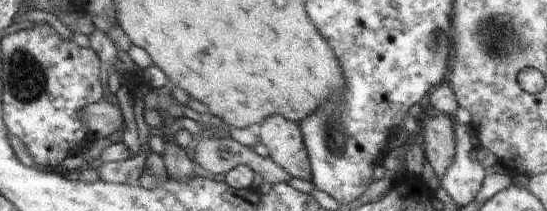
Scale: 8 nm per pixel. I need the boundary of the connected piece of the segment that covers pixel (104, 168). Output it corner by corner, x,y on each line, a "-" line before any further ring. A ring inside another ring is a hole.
142,152
122,162
103,162
96,170
101,181
117,185
139,185
139,177
145,167
146,156

